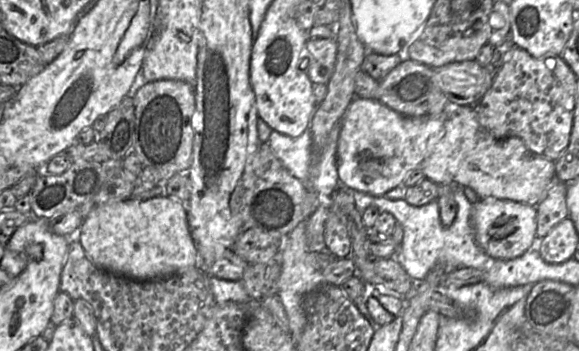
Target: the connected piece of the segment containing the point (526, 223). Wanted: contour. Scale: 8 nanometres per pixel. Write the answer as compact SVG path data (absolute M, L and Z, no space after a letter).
M494 197L480 198L473 206L472 224L475 239L481 249L496 259L509 260L529 250L536 237L536 206L502 200Z

